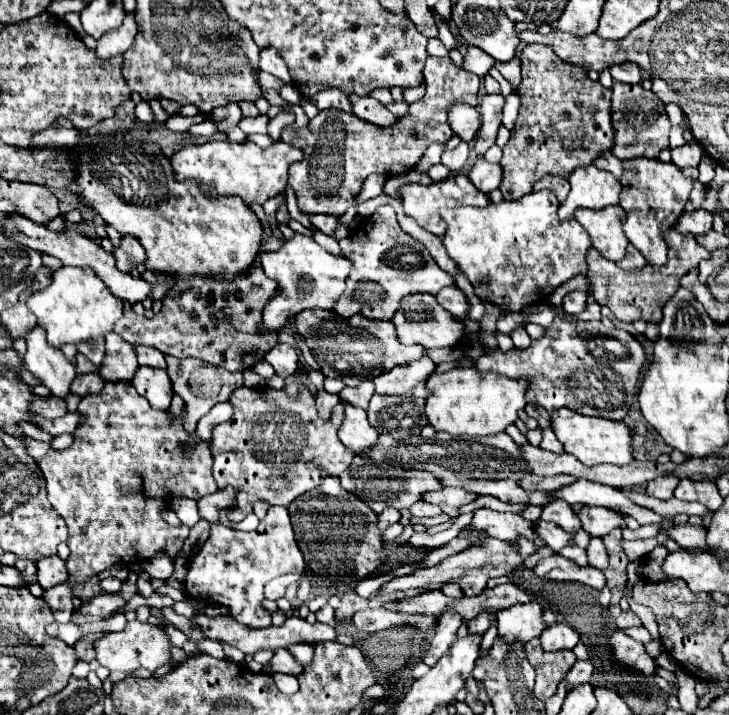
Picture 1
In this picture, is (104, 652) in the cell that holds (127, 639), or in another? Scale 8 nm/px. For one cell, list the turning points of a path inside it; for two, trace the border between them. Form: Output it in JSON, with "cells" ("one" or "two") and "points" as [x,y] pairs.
{"cells":"one","points":[[112,659]]}

